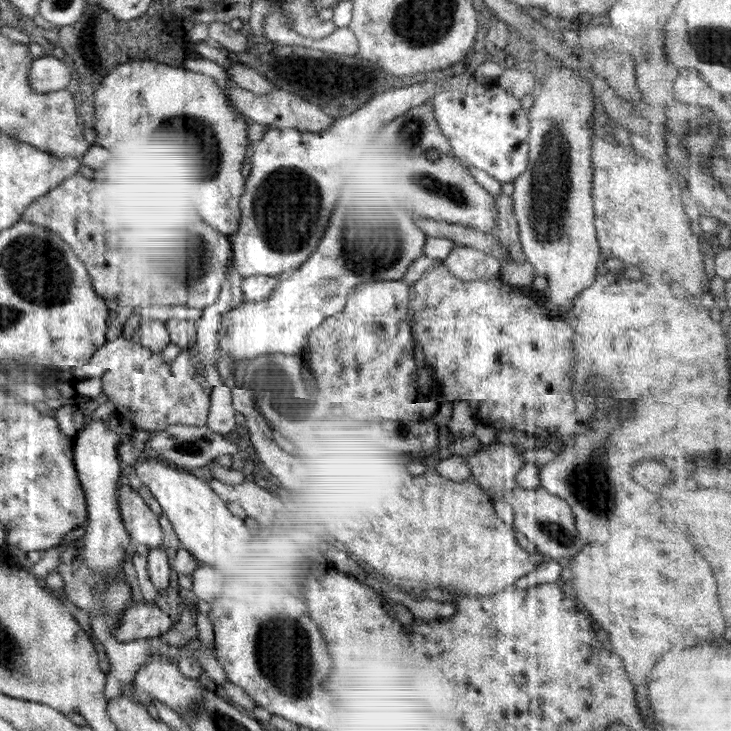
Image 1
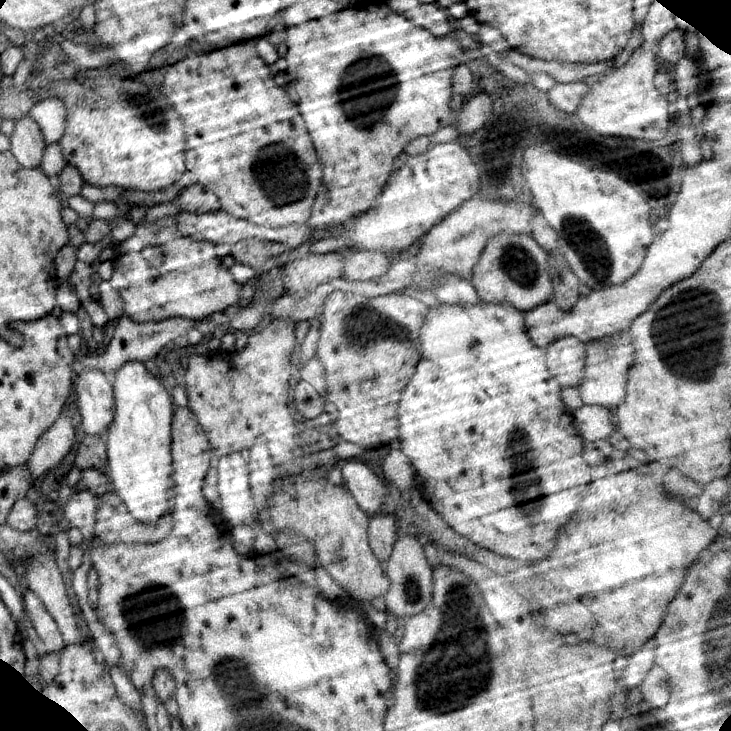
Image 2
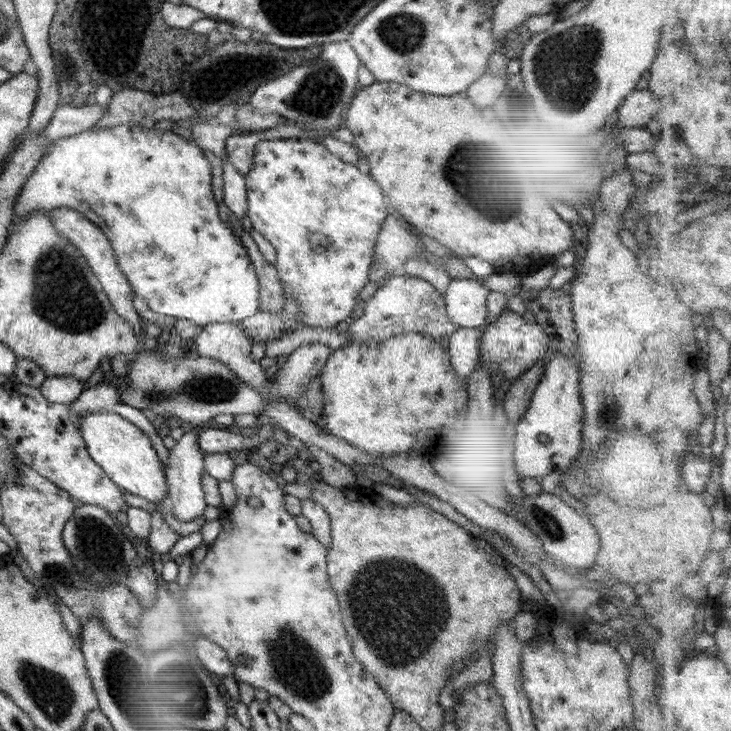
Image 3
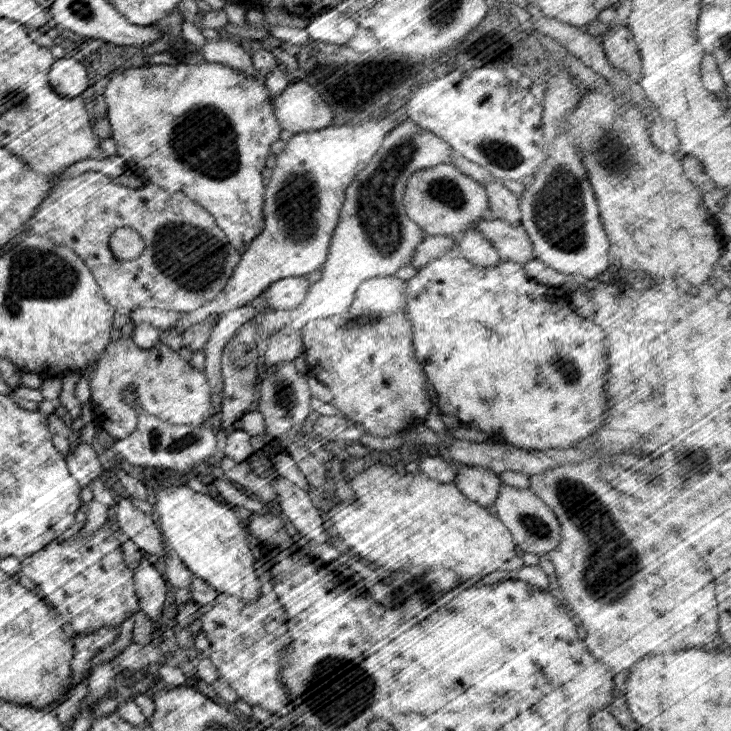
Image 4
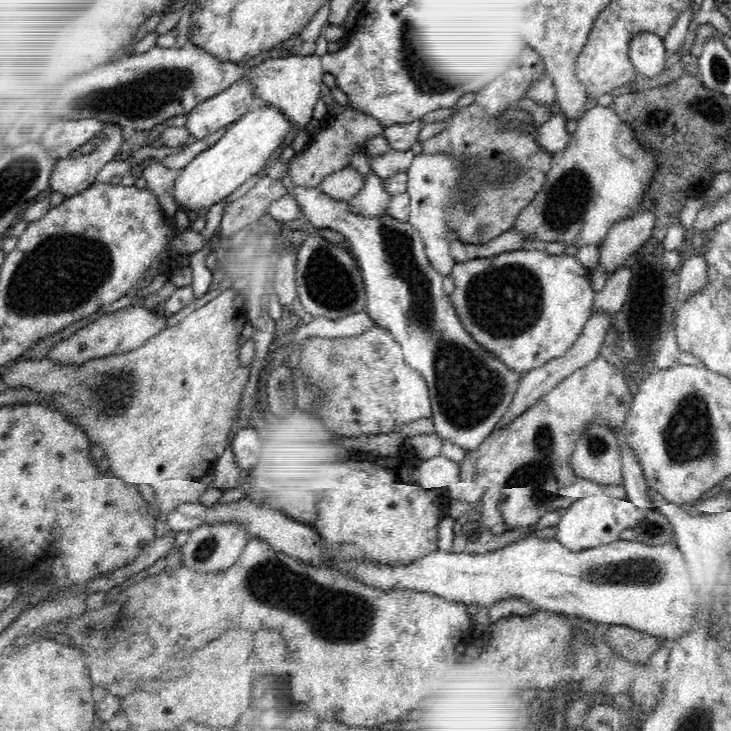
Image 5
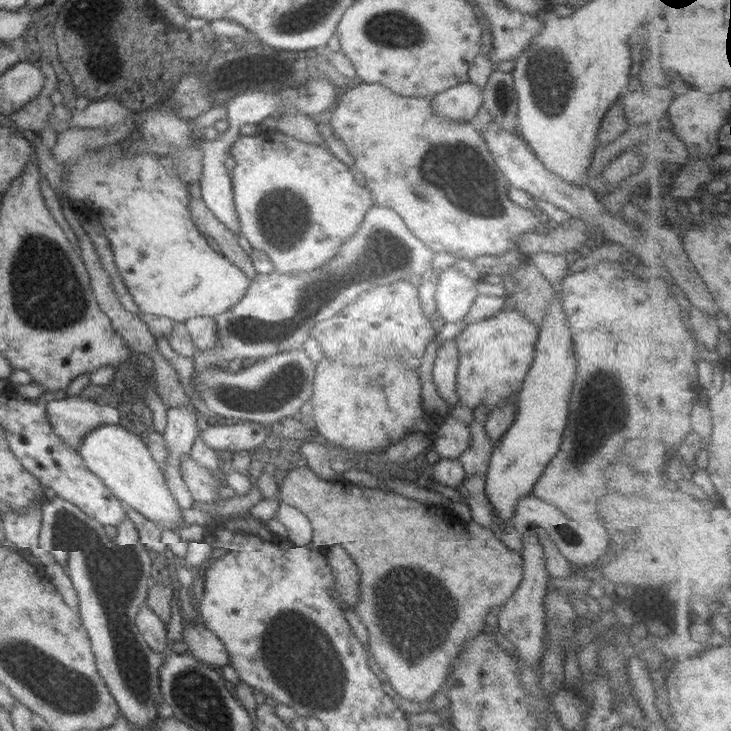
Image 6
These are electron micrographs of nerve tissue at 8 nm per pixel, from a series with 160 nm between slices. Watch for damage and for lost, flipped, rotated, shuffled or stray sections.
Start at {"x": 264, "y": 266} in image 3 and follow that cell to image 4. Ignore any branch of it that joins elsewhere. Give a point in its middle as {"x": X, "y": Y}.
{"x": 186, "y": 261}

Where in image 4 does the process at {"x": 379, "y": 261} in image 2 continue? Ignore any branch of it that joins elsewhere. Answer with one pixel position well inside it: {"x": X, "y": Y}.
{"x": 286, "y": 294}

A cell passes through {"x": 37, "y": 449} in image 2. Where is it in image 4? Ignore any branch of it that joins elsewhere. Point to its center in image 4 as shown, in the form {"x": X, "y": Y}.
{"x": 149, "y": 585}

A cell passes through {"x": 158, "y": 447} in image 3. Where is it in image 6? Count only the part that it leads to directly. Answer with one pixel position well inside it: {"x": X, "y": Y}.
{"x": 72, "y": 419}

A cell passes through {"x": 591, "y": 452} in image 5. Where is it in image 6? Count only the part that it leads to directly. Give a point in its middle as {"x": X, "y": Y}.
{"x": 459, "y": 104}

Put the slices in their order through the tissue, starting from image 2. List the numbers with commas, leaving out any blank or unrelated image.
2, 4, 1, 5, 6, 3

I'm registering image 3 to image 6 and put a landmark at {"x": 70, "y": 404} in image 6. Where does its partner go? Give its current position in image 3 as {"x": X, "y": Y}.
{"x": 84, "y": 403}

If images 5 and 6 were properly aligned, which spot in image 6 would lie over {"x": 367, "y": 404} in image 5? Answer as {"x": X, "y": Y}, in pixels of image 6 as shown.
{"x": 391, "y": 350}

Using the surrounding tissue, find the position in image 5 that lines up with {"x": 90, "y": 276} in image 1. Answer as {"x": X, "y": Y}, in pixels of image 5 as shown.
{"x": 446, "y": 103}

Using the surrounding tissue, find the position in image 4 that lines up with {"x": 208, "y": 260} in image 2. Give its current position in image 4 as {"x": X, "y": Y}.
{"x": 176, "y": 368}

